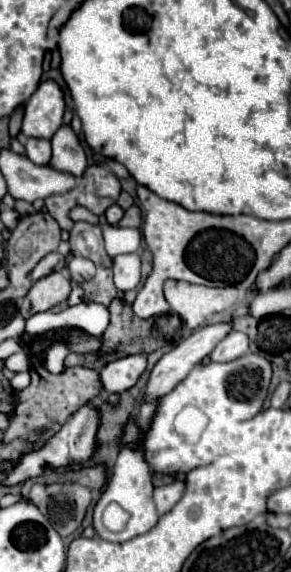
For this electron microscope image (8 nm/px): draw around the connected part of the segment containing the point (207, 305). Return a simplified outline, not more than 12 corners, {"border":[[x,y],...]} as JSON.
{"border":[[167,281],[173,311],[199,329],[209,315],[235,307],[235,287]]}

